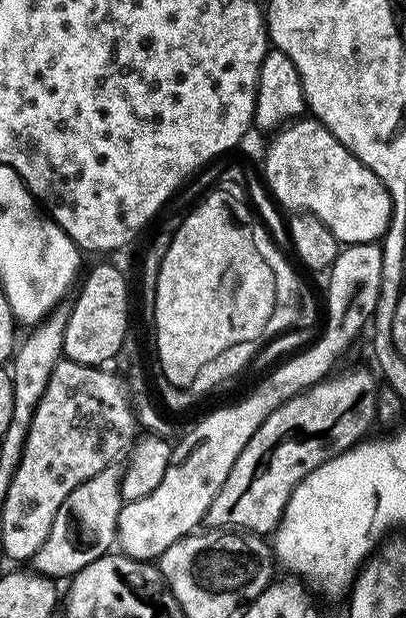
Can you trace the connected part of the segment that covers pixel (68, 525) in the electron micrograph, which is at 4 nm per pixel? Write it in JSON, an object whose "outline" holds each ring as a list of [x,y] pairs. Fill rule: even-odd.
{"outline":[[[115,467],[97,471],[93,479],[85,479],[81,487],[69,491],[69,499],[61,503],[61,511],[57,511],[57,519],[53,519],[53,527],[49,527],[49,539],[31,556],[34,572],[52,579],[70,579],[89,567],[89,563],[108,556],[117,541],[117,519],[124,504],[121,473]]]}

